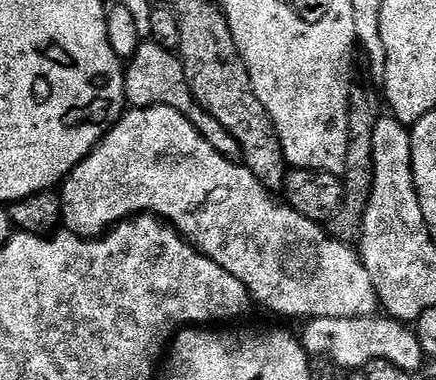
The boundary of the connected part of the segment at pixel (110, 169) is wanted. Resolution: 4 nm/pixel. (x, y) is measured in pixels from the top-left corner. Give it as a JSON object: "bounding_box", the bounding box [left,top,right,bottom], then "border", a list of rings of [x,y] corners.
{"bounding_box":[58,106,380,320],"border":[[[151,106],[145,110],[129,109],[113,124],[107,136],[68,174],[59,187],[58,193],[61,200],[62,226],[67,233],[76,234],[79,238],[98,238],[100,235],[108,233],[119,222],[126,222],[130,218],[135,218],[137,214],[155,214],[156,217],[164,219],[169,226],[173,226],[191,246],[202,251],[210,260],[214,260],[214,264],[222,264],[222,268],[226,268],[226,272],[230,272],[230,276],[242,280],[253,303],[261,302],[266,309],[273,310],[274,313],[281,314],[284,318],[311,320],[313,318],[370,317],[377,313],[380,306],[380,298],[376,295],[374,280],[370,280],[370,272],[366,270],[363,258],[349,243],[333,238],[321,223],[306,220],[306,216],[294,212],[291,206],[283,201],[275,202],[272,199],[275,197],[248,171],[247,166],[226,160],[226,156],[218,153],[214,144],[210,144],[210,140],[206,140],[202,136],[202,132],[198,132],[198,128],[194,128],[194,124],[190,124],[190,120],[186,120],[186,116],[182,116],[182,112],[174,112],[174,108]]]}

